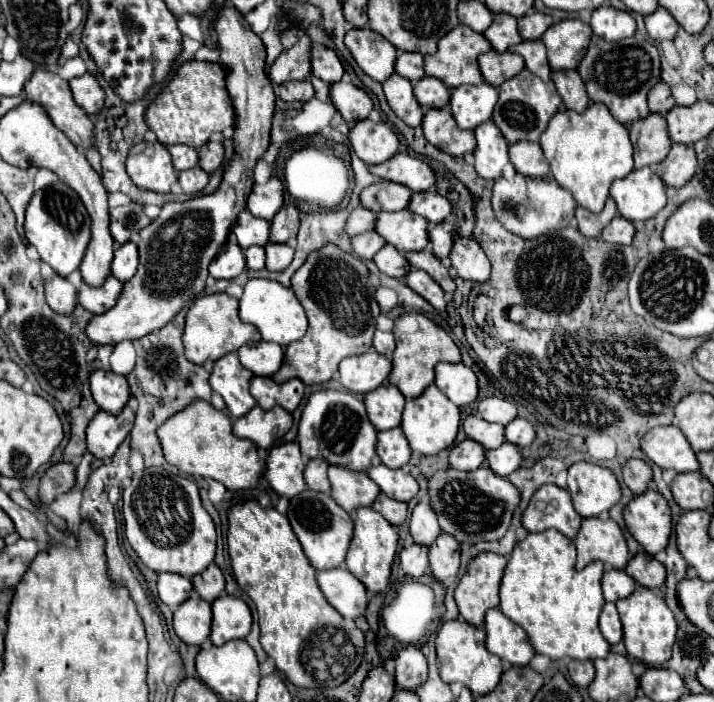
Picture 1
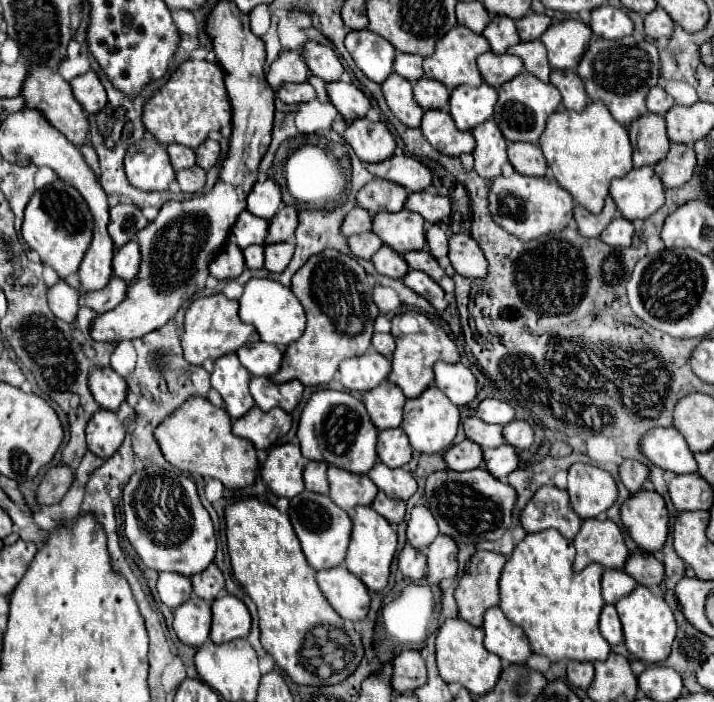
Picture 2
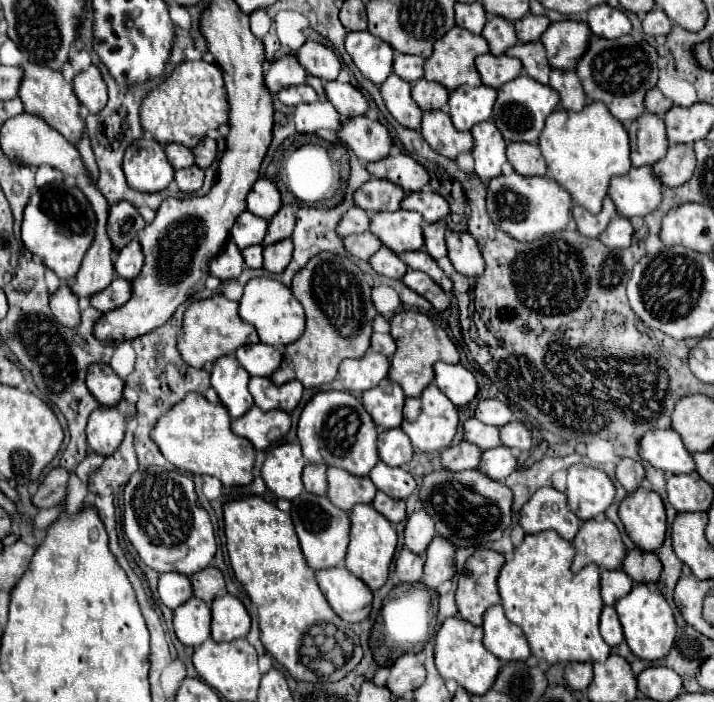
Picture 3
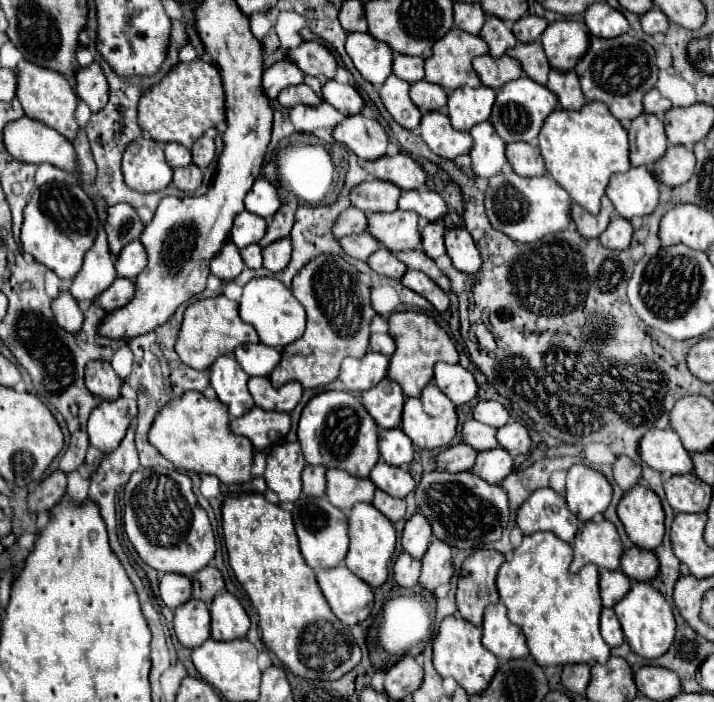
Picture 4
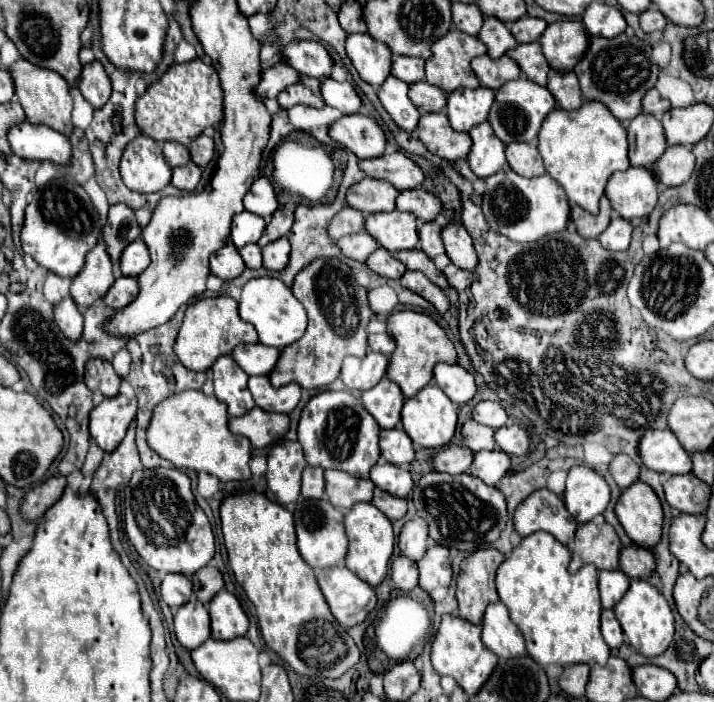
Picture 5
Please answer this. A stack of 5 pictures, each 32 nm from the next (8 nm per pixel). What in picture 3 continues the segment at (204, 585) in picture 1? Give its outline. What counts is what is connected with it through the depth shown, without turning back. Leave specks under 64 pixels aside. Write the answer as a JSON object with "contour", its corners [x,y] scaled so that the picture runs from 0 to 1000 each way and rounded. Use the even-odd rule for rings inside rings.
{"contour":[[[291,806],[283,815],[272,818],[266,829],[269,829],[272,846],[289,860],[294,860],[305,849],[305,843],[314,840],[314,821],[303,806]]]}

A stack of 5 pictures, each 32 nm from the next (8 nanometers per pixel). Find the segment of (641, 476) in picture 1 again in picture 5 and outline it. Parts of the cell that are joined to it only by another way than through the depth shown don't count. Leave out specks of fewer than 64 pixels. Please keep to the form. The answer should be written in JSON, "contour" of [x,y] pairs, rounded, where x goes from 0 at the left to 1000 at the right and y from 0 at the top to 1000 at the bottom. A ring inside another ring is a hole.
{"contour":[[[863,647],[860,655],[854,658],[854,675],[863,684],[863,689],[871,698],[877,698],[880,692],[885,692],[894,684],[896,664],[888,655],[882,655],[877,647]]]}

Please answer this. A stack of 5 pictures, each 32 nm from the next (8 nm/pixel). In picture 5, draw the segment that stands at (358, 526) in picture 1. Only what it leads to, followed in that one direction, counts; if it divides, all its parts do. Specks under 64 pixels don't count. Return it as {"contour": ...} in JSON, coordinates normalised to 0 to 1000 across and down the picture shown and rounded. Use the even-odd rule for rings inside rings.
{"contour":[[[499,718],[482,738],[485,761],[487,761],[487,789],[485,809],[493,812],[501,823],[527,838],[543,818],[543,798],[552,783],[552,755],[549,744],[521,718]]]}

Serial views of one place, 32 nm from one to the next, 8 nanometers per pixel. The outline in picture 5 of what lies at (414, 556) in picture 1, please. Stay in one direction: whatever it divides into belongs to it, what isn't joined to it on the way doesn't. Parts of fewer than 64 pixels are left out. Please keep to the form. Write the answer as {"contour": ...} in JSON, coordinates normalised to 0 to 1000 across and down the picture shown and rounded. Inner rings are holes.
{"contour":[[[557,792],[549,801],[549,832],[557,840],[574,843],[585,835],[585,803],[569,792]]]}

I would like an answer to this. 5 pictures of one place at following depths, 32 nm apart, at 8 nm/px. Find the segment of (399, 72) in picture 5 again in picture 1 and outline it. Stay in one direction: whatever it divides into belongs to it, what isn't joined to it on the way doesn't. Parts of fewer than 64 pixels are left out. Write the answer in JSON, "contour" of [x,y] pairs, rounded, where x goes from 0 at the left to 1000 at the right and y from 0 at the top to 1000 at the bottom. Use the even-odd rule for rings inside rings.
{"contour":[[[560,74],[555,83],[555,103],[583,120],[594,111],[594,80],[583,74]]]}

